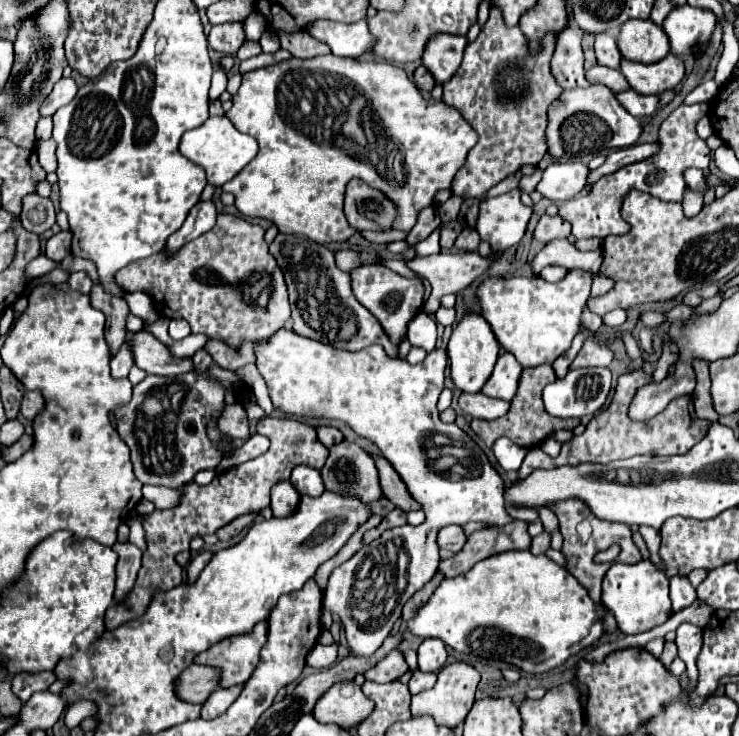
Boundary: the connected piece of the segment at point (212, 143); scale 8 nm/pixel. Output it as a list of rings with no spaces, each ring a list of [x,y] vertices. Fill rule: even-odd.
[[[211,116],[199,128],[193,128],[183,134],[181,144],[179,144],[179,152],[187,160],[191,160],[193,164],[197,164],[205,170],[207,184],[223,186],[225,182],[235,178],[257,156],[257,142],[251,136],[239,132],[225,116],[221,116],[221,118]]]

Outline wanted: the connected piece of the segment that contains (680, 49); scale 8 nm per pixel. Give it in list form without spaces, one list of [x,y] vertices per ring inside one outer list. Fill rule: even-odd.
[[[681,6],[673,10],[663,22],[663,30],[671,42],[671,54],[695,54],[701,46],[711,40],[711,34],[717,26],[717,18],[709,10]]]

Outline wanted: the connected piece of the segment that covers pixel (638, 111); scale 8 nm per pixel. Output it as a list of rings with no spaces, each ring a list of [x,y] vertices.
[[[625,90],[625,92],[617,94],[617,100],[635,118],[651,116],[659,108],[659,96],[641,96],[635,90]]]

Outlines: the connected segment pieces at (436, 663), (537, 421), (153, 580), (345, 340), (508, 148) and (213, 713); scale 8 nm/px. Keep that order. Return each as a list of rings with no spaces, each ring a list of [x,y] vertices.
[[[425,638],[417,648],[417,654],[419,654],[421,672],[437,672],[445,666],[445,660],[447,660],[445,644],[437,638]]]
[[[541,364],[535,368],[525,368],[521,372],[521,380],[519,380],[519,388],[511,400],[511,408],[505,416],[497,418],[497,420],[471,420],[471,430],[487,444],[493,446],[495,440],[499,438],[509,438],[511,442],[515,442],[521,448],[535,448],[541,442],[545,442],[555,430],[573,430],[575,426],[579,426],[577,418],[569,418],[569,420],[561,420],[555,416],[549,416],[543,408],[543,400],[541,400],[541,392],[547,384],[551,384],[553,380],[557,380],[555,370],[551,364]]]
[[[273,413],[264,416],[257,424],[257,432],[267,436],[271,440],[269,450],[239,468],[221,472],[213,478],[211,484],[199,486],[195,482],[189,482],[181,488],[181,498],[179,504],[167,510],[153,510],[151,514],[141,516],[141,524],[145,528],[145,542],[147,548],[143,552],[143,566],[139,570],[137,582],[131,588],[131,592],[105,612],[105,628],[113,630],[121,626],[123,622],[129,622],[137,616],[141,616],[151,600],[151,594],[155,588],[159,590],[169,590],[175,588],[177,584],[183,582],[181,578],[181,566],[177,564],[175,556],[183,550],[189,550],[189,542],[195,536],[205,536],[205,534],[215,534],[219,528],[229,524],[233,518],[247,514],[247,512],[259,512],[269,506],[269,492],[277,482],[289,480],[291,470],[297,464],[309,462],[311,468],[321,470],[329,450],[319,442],[315,428],[291,420],[283,415]]]
[[[277,234],[269,250],[277,258],[277,264],[285,274],[291,302],[291,320],[293,330],[297,334],[349,352],[363,350],[371,344],[381,344],[387,356],[391,358],[399,356],[399,346],[387,338],[377,318],[373,318],[353,296],[349,286],[349,274],[335,266],[331,250],[299,234],[295,236]]]
[[[491,10],[477,40],[467,44],[457,74],[443,84],[443,102],[463,114],[477,130],[479,142],[469,150],[465,166],[453,180],[453,196],[483,198],[495,184],[521,166],[539,164],[547,152],[547,108],[563,90],[549,74],[549,62],[555,50],[553,36],[545,36],[543,50],[537,56],[529,56],[521,28],[513,26],[513,30],[505,30],[497,10]]]
[[[235,684],[235,686],[229,686],[229,688],[217,688],[217,690],[207,698],[207,702],[203,704],[201,718],[213,720],[213,718],[225,714],[227,708],[231,706],[231,702],[235,702],[237,696],[241,694],[243,686],[245,686],[245,684]]]

